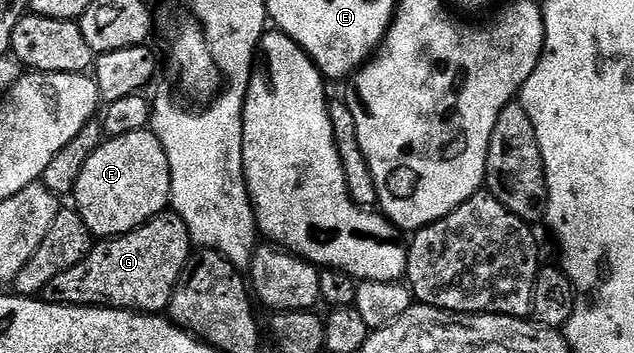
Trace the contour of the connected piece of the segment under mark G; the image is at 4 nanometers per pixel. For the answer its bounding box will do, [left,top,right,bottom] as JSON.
[41,212,193,315]

